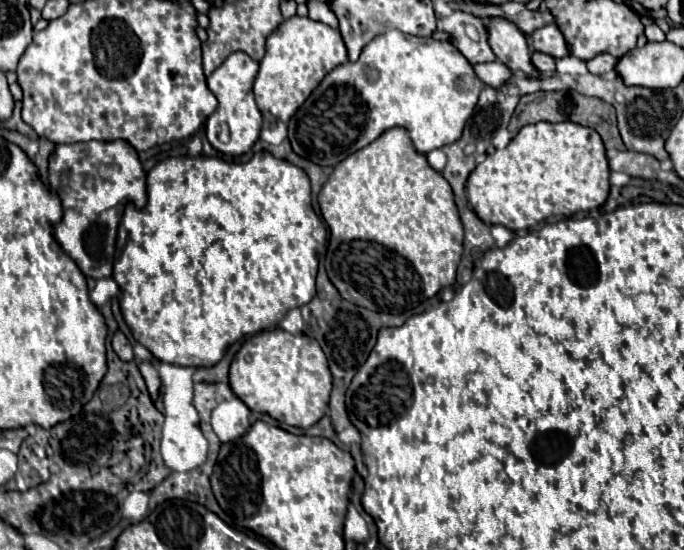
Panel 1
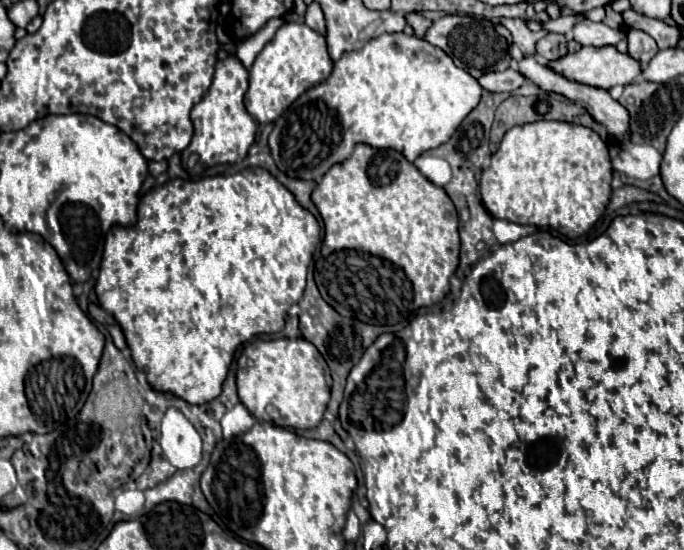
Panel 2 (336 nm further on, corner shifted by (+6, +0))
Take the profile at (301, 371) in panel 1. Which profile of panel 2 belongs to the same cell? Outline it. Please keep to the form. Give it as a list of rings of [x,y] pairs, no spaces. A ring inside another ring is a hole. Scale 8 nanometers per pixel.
[[[278,338],[278,340],[254,340],[244,346],[238,356],[236,372],[240,402],[254,414],[256,420],[276,422],[284,428],[306,430],[320,424],[326,404],[330,400],[330,370],[316,346],[304,338]],[[274,406],[280,418],[270,418],[266,408]]]

